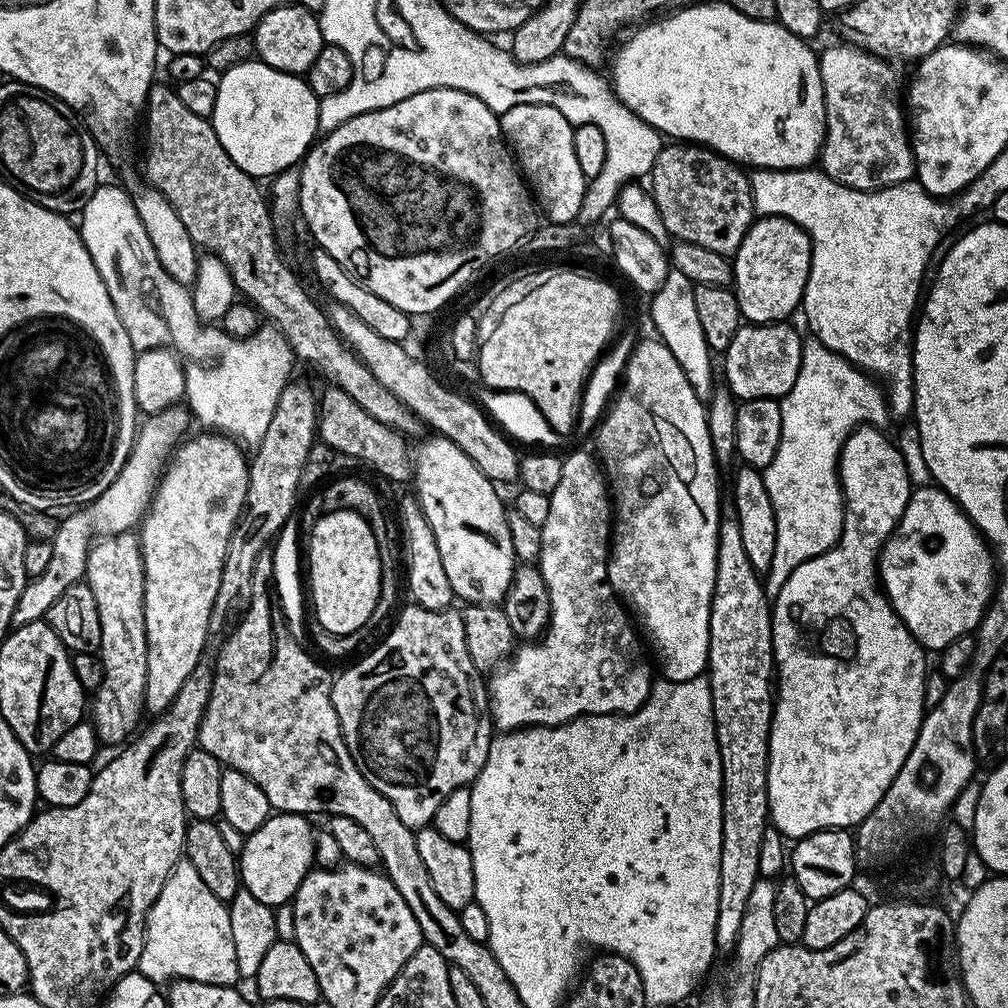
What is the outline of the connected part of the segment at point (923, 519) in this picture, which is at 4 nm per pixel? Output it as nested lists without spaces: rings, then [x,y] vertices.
[[[920,486],[913,491],[898,526],[880,552],[878,571],[892,608],[919,644],[928,650],[942,649],[954,642],[954,638],[975,633],[998,583],[998,569],[988,541],[959,504],[939,486]]]

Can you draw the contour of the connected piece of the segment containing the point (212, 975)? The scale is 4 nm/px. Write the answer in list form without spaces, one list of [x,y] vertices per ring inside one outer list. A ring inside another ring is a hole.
[[[186,858],[176,863],[148,912],[138,970],[157,982],[193,980],[232,986],[241,979],[235,962],[229,905],[210,894],[198,870]]]

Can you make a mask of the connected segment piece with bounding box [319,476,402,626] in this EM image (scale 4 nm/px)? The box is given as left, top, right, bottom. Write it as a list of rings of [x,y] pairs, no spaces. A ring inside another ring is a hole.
[[[340,476],[337,480],[331,480],[329,479],[323,485],[323,488],[325,488],[324,493],[320,496],[319,511],[326,513],[350,510],[351,512],[358,513],[368,523],[374,538],[378,542],[378,554],[380,555],[380,597],[374,606],[374,614],[370,614],[368,619],[368,624],[374,626],[375,624],[382,623],[388,615],[391,617],[394,609],[397,607],[396,587],[399,584],[401,587],[402,584],[402,548],[398,543],[398,532],[394,527],[393,517],[392,520],[388,517],[388,512],[384,509],[384,504],[380,501],[380,496],[376,493],[374,485],[367,484],[360,476]]]

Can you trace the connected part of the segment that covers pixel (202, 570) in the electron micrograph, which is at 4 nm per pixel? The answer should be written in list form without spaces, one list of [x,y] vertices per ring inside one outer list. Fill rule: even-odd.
[[[212,430],[201,433],[193,440],[185,439],[175,449],[138,528],[144,563],[144,621],[148,643],[144,707],[152,714],[166,711],[170,702],[174,702],[174,694],[182,690],[182,682],[190,678],[190,670],[194,670],[196,663],[205,655],[208,623],[214,619],[212,607],[216,600],[221,599],[220,579],[228,558],[228,543],[248,502],[250,460],[247,455],[244,457],[245,449],[231,436],[217,434]]]

